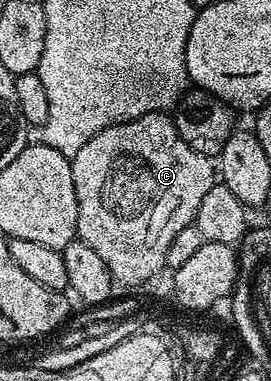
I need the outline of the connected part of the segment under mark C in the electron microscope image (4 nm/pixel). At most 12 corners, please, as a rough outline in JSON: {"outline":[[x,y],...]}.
{"outline":[[166,112],[74,154],[77,237],[134,286],[165,267],[215,163]]}

